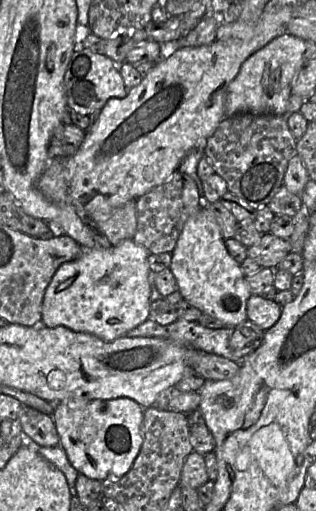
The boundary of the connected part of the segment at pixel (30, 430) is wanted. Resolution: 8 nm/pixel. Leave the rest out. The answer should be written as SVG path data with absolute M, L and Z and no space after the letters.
M22 405L18 420L22 431L37 445L42 447L59 445L59 436L52 416Z

